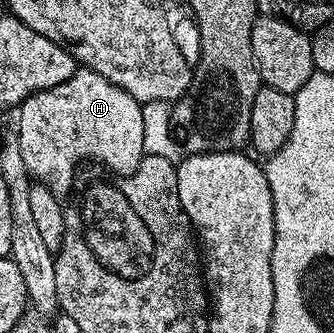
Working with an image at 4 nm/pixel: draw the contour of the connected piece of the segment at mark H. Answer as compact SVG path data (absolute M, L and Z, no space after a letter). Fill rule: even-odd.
M76 68L75 74L65 79L65 83L26 97L18 106L18 113L17 140L27 173L60 199L72 192L79 161L104 161L112 174L128 177L137 171L145 156L141 102L91 69Z

